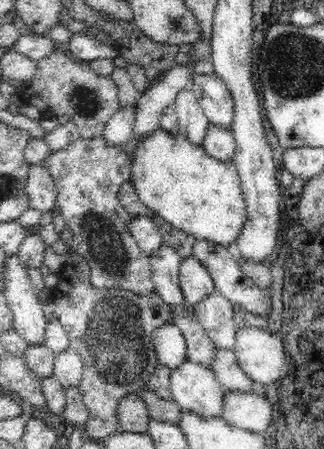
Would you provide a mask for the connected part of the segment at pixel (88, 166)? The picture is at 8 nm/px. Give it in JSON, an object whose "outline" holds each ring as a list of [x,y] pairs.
{"outline":[[[96,135],[92,139],[79,138],[76,143],[64,149],[51,153],[44,161],[44,166],[51,173],[56,191],[56,212],[62,215],[66,227],[72,231],[72,247],[76,254],[80,254],[89,263],[90,284],[100,290],[130,291],[138,295],[157,294],[156,285],[151,279],[151,261],[144,252],[140,251],[138,242],[129,232],[132,216],[120,203],[119,189],[123,183],[129,181],[130,162],[123,147],[111,147],[103,135]]]}

